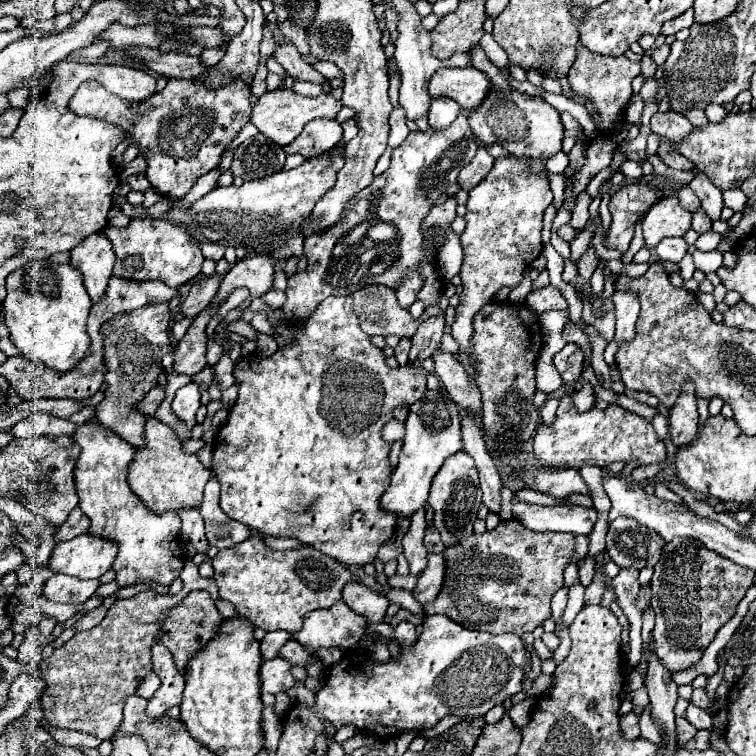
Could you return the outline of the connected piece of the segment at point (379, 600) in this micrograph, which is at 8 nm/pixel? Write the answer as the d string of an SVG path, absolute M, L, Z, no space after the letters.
M356 582L346 584L346 588L342 592L342 598L356 614L364 616L368 624L384 622L386 610L390 606L390 600L386 598L386 594L382 594L378 590L372 590L364 584L356 584Z

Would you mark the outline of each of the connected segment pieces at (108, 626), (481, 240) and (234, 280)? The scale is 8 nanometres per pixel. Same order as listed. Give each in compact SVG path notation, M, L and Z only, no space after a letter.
M188 560L182 568L182 582L184 582L184 588L172 596L160 596L154 590L144 590L132 598L116 600L116 604L108 610L108 614L104 616L104 620L98 626L94 626L92 630L76 632L62 648L56 648L52 656L40 664L40 672L46 682L46 688L42 694L42 710L44 710L46 720L52 726L66 728L66 730L78 730L78 732L92 734L102 740L110 740L114 736L114 732L118 730L122 722L122 710L124 710L126 698L136 694L144 676L152 672L150 650L156 644L156 636L160 632L160 624L164 624L164 616L168 616L168 612L176 604L180 604L180 600L184 600L190 590L206 590L214 600L218 598L215 581L212 578L202 577L199 574L198 566L192 560Z
M496 158L488 176L468 192L466 230L460 236L464 262L460 270L462 294L456 306L456 320L452 324L452 338L458 342L458 358L474 382L476 370L472 366L472 318L502 286L518 286L522 272L542 252L542 212L552 204L552 190L548 170L534 172L522 158Z
M256 254L252 258L244 258L236 262L228 274L222 276L220 288L212 298L210 306L220 306L236 288L248 288L252 298L262 296L272 288L274 276L274 262L268 254Z

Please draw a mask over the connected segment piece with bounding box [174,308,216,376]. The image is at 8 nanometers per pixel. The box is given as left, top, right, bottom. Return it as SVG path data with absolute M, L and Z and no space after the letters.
M206 310L196 316L186 336L178 342L174 352L176 374L194 376L206 368L206 324L216 314L216 310Z

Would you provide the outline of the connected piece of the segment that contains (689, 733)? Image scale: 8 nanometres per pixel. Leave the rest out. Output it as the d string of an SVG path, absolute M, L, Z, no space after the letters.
M682 716L676 718L676 734L678 734L678 744L680 746L684 746L688 740L692 740L696 732L698 730L686 718L682 718Z

